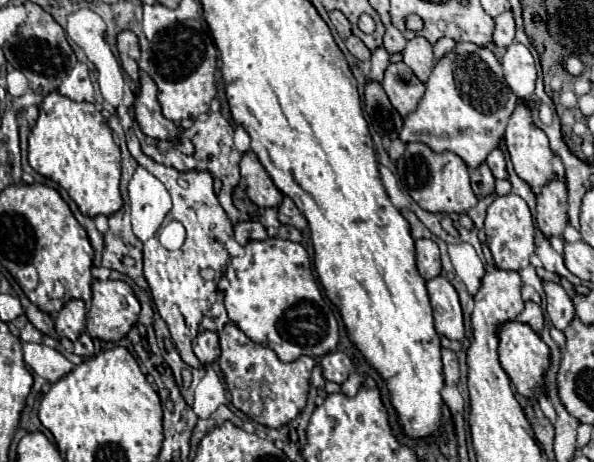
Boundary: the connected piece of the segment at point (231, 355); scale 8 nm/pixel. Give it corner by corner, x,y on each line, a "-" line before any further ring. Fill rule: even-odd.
228,323
218,335
222,347
218,363
222,367
234,407
244,411
252,421
274,429
292,421
306,405
310,373
316,361
302,355
292,363
284,363
270,347
250,341
250,337
246,337
234,323

